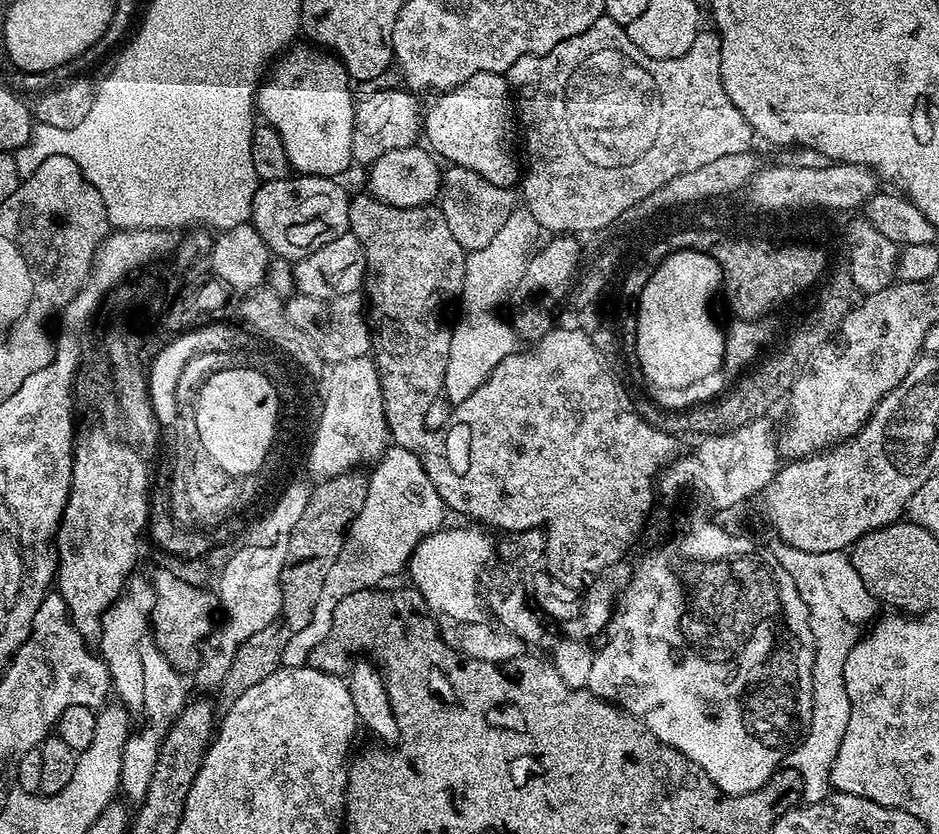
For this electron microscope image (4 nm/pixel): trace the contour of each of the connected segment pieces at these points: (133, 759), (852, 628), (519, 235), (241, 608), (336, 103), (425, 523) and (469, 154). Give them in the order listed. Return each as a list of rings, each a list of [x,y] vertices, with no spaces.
[[[151,639],[141,642],[143,663],[143,679],[145,682],[145,704],[142,711],[144,729],[133,731],[129,735],[126,746],[122,746],[122,774],[120,789],[135,802],[142,802],[146,792],[150,790],[150,778],[154,778],[154,765],[158,762],[158,750],[170,730],[170,726],[178,718],[185,704],[190,700],[188,684],[178,669],[160,652],[160,648]]]
[[[784,546],[781,549],[778,552],[780,561],[786,566],[790,578],[794,578],[794,586],[798,586],[798,594],[802,594],[802,602],[806,602],[808,607],[810,630],[814,634],[816,647],[816,665],[812,667],[812,717],[807,732],[786,760],[787,767],[800,777],[803,799],[813,804],[829,791],[832,763],[838,754],[838,746],[846,734],[846,722],[850,722],[852,703],[844,685],[844,663],[848,651],[856,645],[865,629],[877,619],[878,601],[870,594],[870,590],[866,590],[866,586],[862,586],[858,570],[854,570],[851,559],[844,552],[803,552],[791,546]]]
[[[523,206],[513,207],[510,218],[498,234],[494,234],[490,246],[482,250],[468,252],[466,256],[466,274],[464,275],[464,321],[452,328],[450,342],[450,362],[446,366],[443,395],[453,405],[461,404],[488,375],[502,362],[502,358],[517,351],[518,339],[511,323],[500,316],[495,316],[496,307],[509,295],[522,278],[526,257],[529,255],[528,243],[541,235],[542,229],[536,225],[530,210]]]
[[[292,488],[292,492],[283,495],[280,505],[268,519],[264,518],[256,531],[251,531],[243,541],[242,544],[245,544],[225,562],[220,572],[220,596],[218,592],[219,607],[220,604],[224,607],[224,621],[221,624],[219,621],[218,627],[202,645],[200,665],[194,673],[198,687],[216,690],[242,642],[258,630],[265,629],[277,618],[282,607],[279,575],[286,562],[291,531],[301,517],[301,509],[306,506],[307,500],[304,498],[304,488]]]
[[[316,46],[307,47],[285,51],[271,65],[266,79],[256,90],[255,111],[259,119],[261,116],[264,119],[261,121],[282,138],[288,166],[293,173],[336,178],[339,172],[354,164],[354,84],[344,63],[333,53]]]
[[[389,447],[371,469],[366,500],[361,512],[353,519],[340,556],[330,567],[322,594],[314,607],[313,618],[290,639],[284,650],[282,664],[285,667],[303,667],[310,650],[330,634],[334,606],[338,606],[340,599],[354,590],[375,588],[399,568],[401,571],[420,541],[427,538],[424,532],[435,527],[437,521],[444,524],[445,520],[446,509],[429,469],[410,450]]]
[[[479,72],[457,88],[447,89],[432,106],[422,120],[422,136],[428,139],[427,147],[441,161],[449,160],[449,165],[474,170],[474,174],[482,174],[486,182],[494,182],[494,186],[512,188],[521,179],[522,164],[516,161],[516,140],[518,144],[518,116],[514,111],[514,97],[510,85],[501,73]]]

